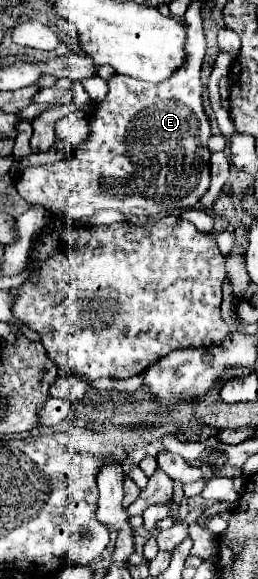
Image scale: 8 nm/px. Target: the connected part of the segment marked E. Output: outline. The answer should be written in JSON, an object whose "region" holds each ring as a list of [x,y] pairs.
{"region":[[[202,19],[190,21],[186,29],[186,67],[174,73],[168,81],[146,83],[116,75],[108,81],[108,95],[98,101],[98,107],[88,113],[90,135],[78,149],[62,161],[42,167],[26,167],[18,179],[18,193],[30,205],[42,205],[52,213],[64,213],[74,221],[86,219],[100,209],[116,209],[130,219],[160,219],[168,213],[194,207],[210,187],[210,153],[208,137],[210,119],[204,113],[200,67],[206,55],[206,39]]]}

